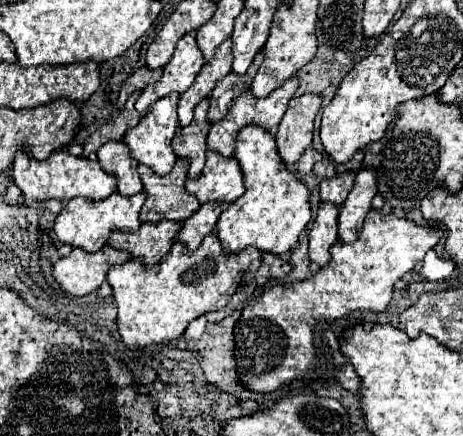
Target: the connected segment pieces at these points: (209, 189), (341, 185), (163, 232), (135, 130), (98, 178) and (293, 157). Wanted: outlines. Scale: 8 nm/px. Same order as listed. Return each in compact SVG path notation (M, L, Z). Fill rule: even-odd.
M211 149L207 151L207 163L201 177L187 179L185 187L201 203L223 201L227 205L239 199L245 191L243 173L235 157L221 157Z
M345 171L329 179L323 179L321 181L321 201L331 201L335 205L341 205L353 187L353 177L355 177L353 171Z
M169 219L157 223L143 223L133 233L111 233L109 245L133 253L133 257L143 259L145 265L157 265L175 243L173 237L177 237L177 229L181 229L181 223Z
M171 93L171 95L163 97L163 99L159 99L157 103L151 105L149 113L147 113L145 117L141 117L141 121L139 121L135 127L131 127L131 129L125 133L125 137L123 137L123 141L125 141L125 143L129 145L129 149L131 149L131 155L133 155L139 163L149 165L157 175L169 173L169 171L173 169L175 161L177 161L177 157L175 157L173 149L171 149L171 139L173 139L173 135L175 135L177 129L179 129L179 121L177 121L177 101L179 101L179 93Z
M67 149L53 151L45 161L37 161L27 153L19 151L13 161L13 181L23 191L25 199L29 201L47 201L59 199L69 201L73 197L89 197L89 199L105 199L117 189L117 179L101 169L95 159L89 157L75 157Z
M305 93L291 99L289 109L283 115L279 131L275 135L279 155L285 161L285 165L293 167L301 159L303 151L311 145L313 123L319 109L321 109L321 95Z

